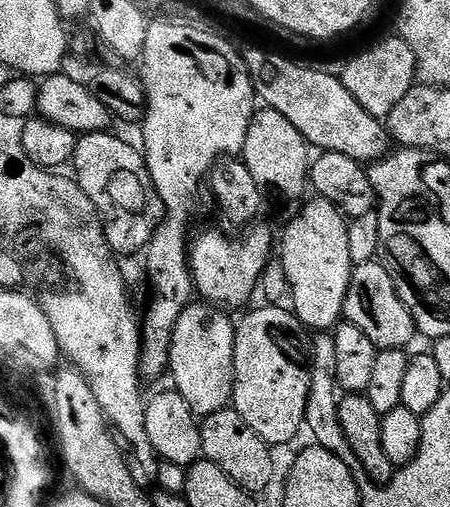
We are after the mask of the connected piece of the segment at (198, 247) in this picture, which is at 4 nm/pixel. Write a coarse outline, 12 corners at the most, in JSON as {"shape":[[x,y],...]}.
{"shape":[[211,229],[189,249],[204,302],[228,310],[256,296],[271,229]]}

